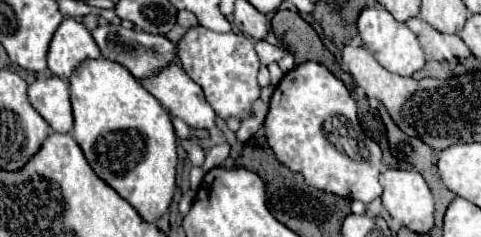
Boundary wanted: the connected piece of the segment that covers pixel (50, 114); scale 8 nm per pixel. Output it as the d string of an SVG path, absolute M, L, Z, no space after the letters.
M48 77L36 79L28 87L28 99L32 107L44 117L44 121L56 133L70 133L74 119L72 119L72 105L70 105L70 89L68 81L62 77Z

